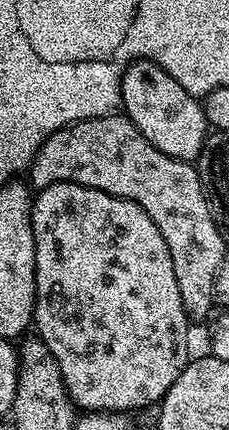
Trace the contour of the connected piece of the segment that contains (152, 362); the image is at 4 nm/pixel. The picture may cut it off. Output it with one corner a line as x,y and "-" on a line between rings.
60,180
57,184
40,189
33,196
33,237
35,238
35,294
37,295
33,307
33,324
36,335
44,340
55,362
59,362
65,389
68,390
74,405
85,412
124,412
126,414
136,413
136,408
151,407
152,409
160,405
167,390
171,390
175,378
179,378
179,374
185,369
187,356
184,356
181,351
185,348
185,335
189,332
191,321
183,310
179,282
175,282
175,266
171,266
171,250
167,250
167,242
163,234
159,234
159,226
151,222
147,210
143,210
143,206
139,206
134,200
124,200
107,194
103,190
95,190
91,186

